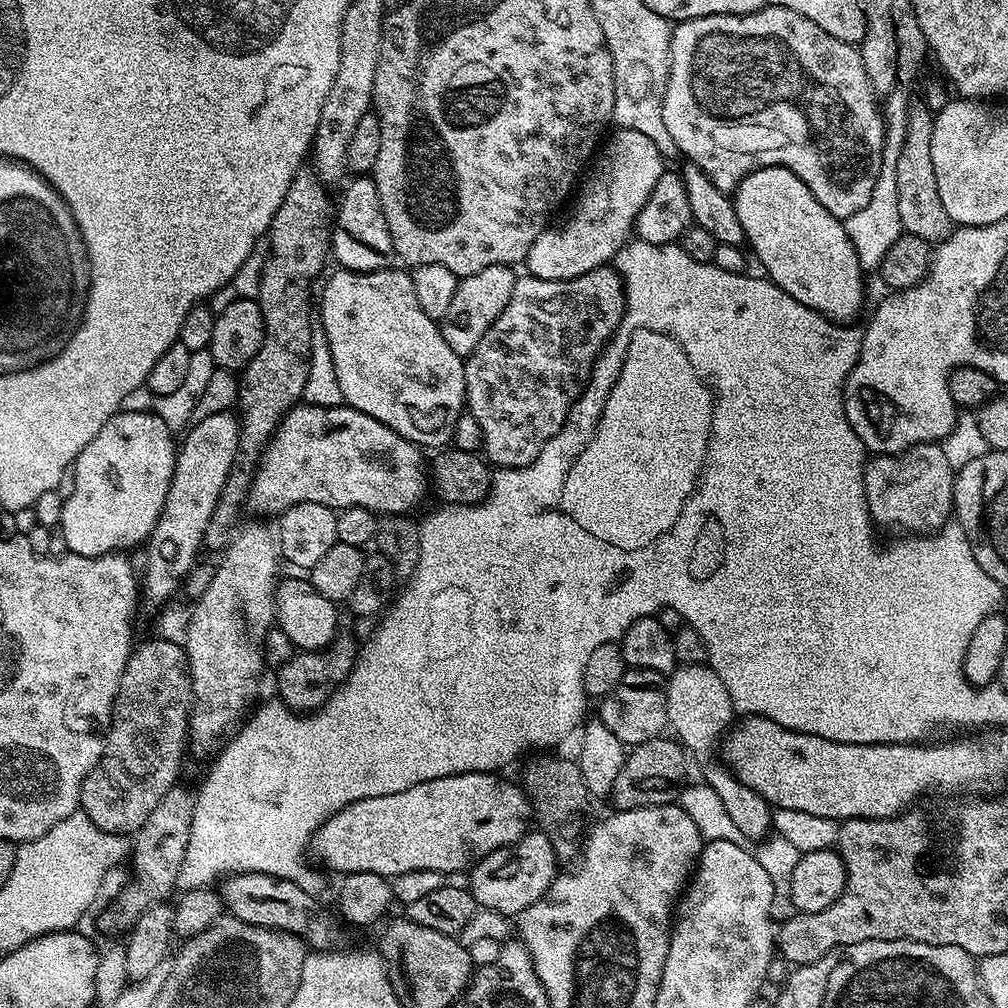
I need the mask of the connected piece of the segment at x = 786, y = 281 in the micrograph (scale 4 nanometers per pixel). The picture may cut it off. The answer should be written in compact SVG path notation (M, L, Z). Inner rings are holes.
M760 168L736 187L734 203L747 247L760 259L767 279L828 320L846 322L859 312L865 273L845 225L794 173L785 168Z

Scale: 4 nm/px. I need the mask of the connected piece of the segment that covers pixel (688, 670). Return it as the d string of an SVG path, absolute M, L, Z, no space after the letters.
M707 663L680 664L672 669L667 677L664 689L666 690L666 714L668 715L668 728L673 732L675 739L684 745L689 753L704 756L712 747L717 747L718 741L727 733L734 720L732 699L718 674Z

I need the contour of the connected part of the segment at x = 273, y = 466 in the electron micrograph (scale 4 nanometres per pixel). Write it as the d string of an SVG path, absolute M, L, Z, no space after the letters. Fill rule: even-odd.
M301 402L282 417L280 425L276 427L275 434L272 435L272 439L265 446L264 453L260 455L260 459L254 468L254 475L250 481L246 504L249 509L252 507L256 512L273 512L273 514L285 512L290 506L301 504L302 502L318 502L322 506L333 510L365 508L377 514L387 514L390 516L412 514L415 513L415 508L423 502L424 495L430 492L430 476L426 471L426 456L424 460L424 456L420 452L423 451L417 445L411 444L406 438L402 438L394 430L390 430L390 426L370 418L370 414L362 414L362 410L347 406L327 408L326 406L314 406L313 404Z

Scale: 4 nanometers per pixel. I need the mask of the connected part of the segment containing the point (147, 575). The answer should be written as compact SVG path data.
M226 411L198 421L191 425L183 433L184 441L179 441L176 449L176 461L174 462L174 474L170 482L170 490L166 494L166 502L162 506L162 514L149 534L146 541L148 557L144 560L144 572L142 568L142 594L155 606L163 605L171 601L177 591L181 591L182 585L188 578L189 572L196 567L198 557L202 552L206 526L214 514L214 506L218 506L218 498L222 486L226 486L226 478L232 468L237 467L238 453L240 451L240 422L231 411Z

